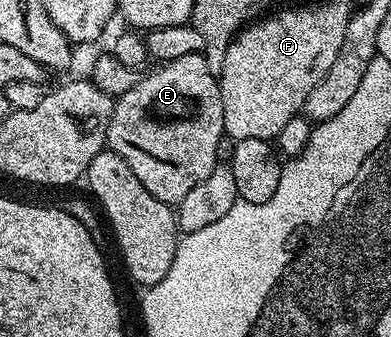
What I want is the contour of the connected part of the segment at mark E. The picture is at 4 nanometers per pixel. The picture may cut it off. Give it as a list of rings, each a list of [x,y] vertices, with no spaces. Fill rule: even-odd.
[[[203,53],[182,55],[182,59],[165,61],[155,68],[153,73],[145,72],[139,83],[126,91],[126,95],[115,98],[106,145],[126,159],[126,167],[138,175],[142,187],[146,187],[154,199],[162,199],[167,205],[176,207],[218,164],[218,139],[226,136],[222,119],[222,91],[217,74],[210,71]]]

